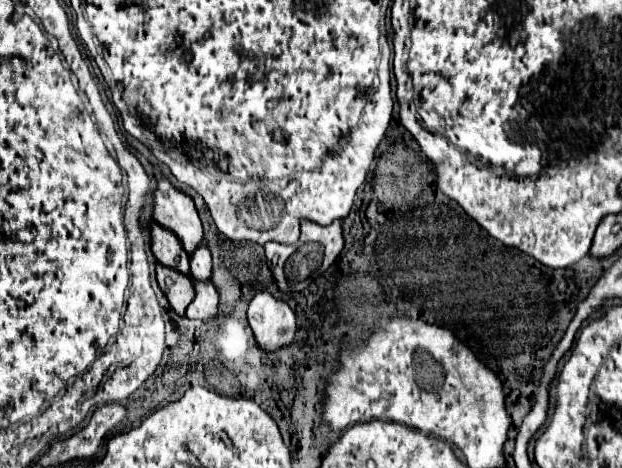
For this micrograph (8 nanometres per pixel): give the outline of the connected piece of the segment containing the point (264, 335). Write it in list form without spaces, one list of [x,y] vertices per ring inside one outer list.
[[[258,292],[248,308],[248,322],[258,346],[264,352],[276,352],[292,344],[296,334],[296,316],[290,306],[268,292]]]

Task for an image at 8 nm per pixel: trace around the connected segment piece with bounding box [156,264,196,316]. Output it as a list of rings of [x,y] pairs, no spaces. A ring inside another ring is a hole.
[[[162,264],[156,266],[158,284],[162,292],[166,294],[170,306],[178,316],[184,316],[188,304],[194,300],[194,284],[190,276],[180,276],[180,272],[172,272],[170,268],[164,268]]]

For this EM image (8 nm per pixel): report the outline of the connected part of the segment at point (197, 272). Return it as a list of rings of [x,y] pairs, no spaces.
[[[202,244],[202,248],[198,248],[192,256],[190,256],[190,266],[192,266],[192,272],[190,276],[198,282],[210,282],[212,278],[212,256],[210,256],[210,250]]]

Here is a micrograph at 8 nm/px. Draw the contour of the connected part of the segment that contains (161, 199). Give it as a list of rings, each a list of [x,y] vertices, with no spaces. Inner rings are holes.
[[[166,178],[158,180],[154,192],[154,220],[176,234],[188,254],[192,254],[204,240],[202,222],[192,198],[176,190]]]

